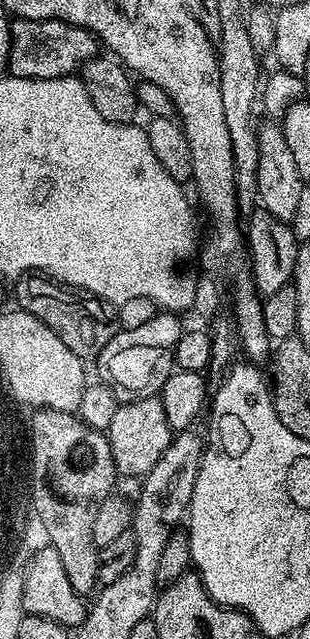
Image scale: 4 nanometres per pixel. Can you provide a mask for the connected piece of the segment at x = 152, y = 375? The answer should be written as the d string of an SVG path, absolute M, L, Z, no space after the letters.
M158 313L138 329L117 330L94 359L94 363L100 366L101 373L105 375L103 378L121 392L129 391L127 394L132 397L159 396L165 381L172 376L174 349L182 334L182 326L176 319L179 318L175 314Z

